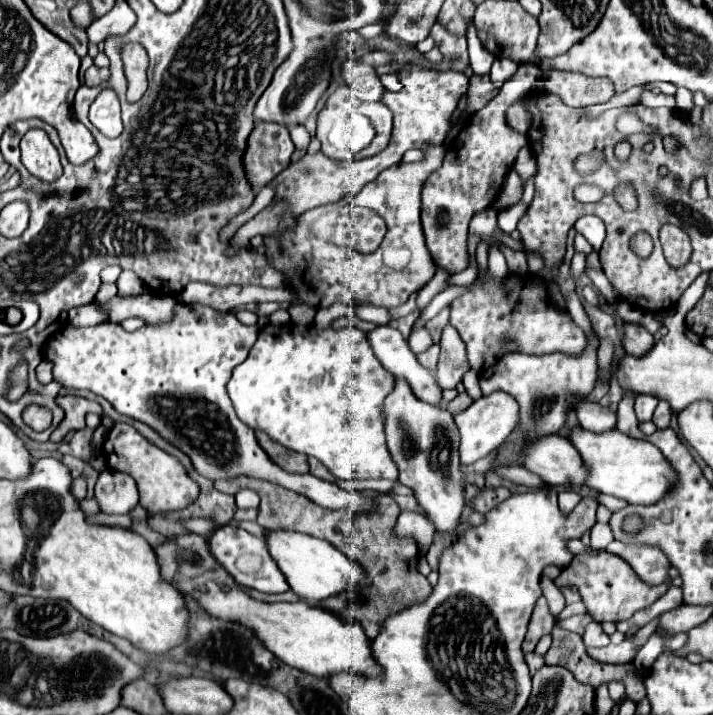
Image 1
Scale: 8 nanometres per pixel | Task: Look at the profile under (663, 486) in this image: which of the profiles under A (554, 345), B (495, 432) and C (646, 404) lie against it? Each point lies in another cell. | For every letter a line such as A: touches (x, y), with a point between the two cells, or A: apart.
A: apart
B: apart
C: apart

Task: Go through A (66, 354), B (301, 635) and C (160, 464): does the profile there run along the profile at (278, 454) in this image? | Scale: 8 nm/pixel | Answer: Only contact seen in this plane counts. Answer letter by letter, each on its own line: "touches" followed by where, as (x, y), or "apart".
A: touches (272, 459)
B: apart
C: apart

